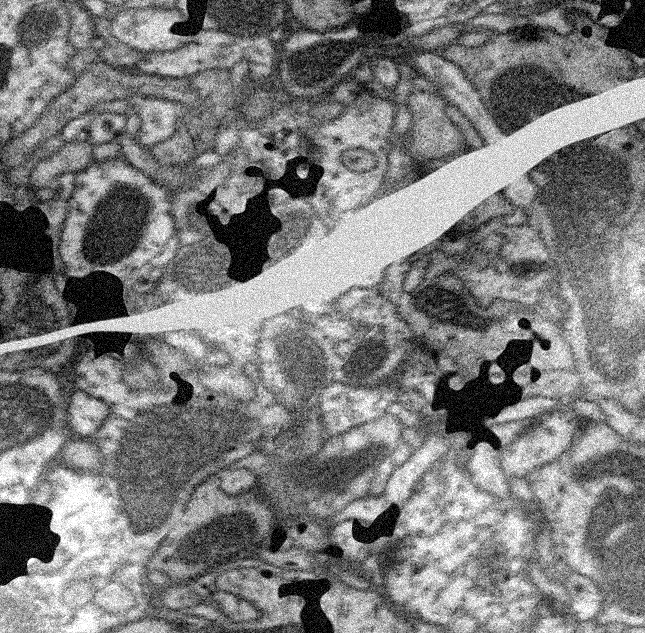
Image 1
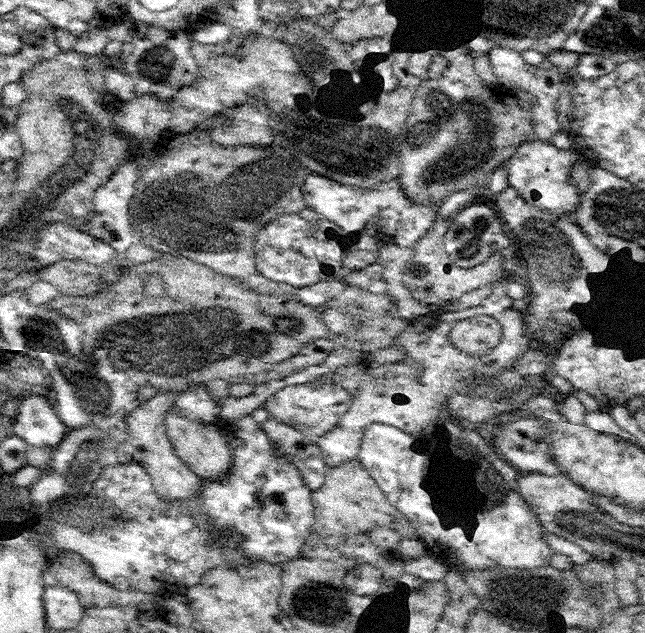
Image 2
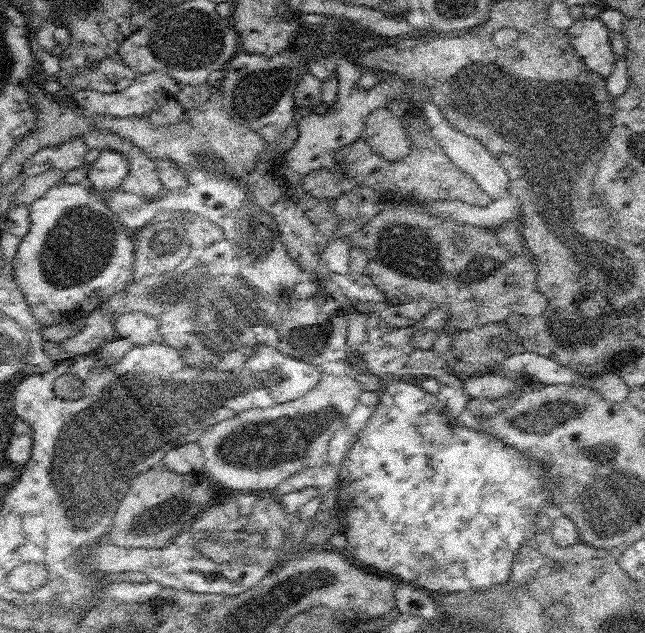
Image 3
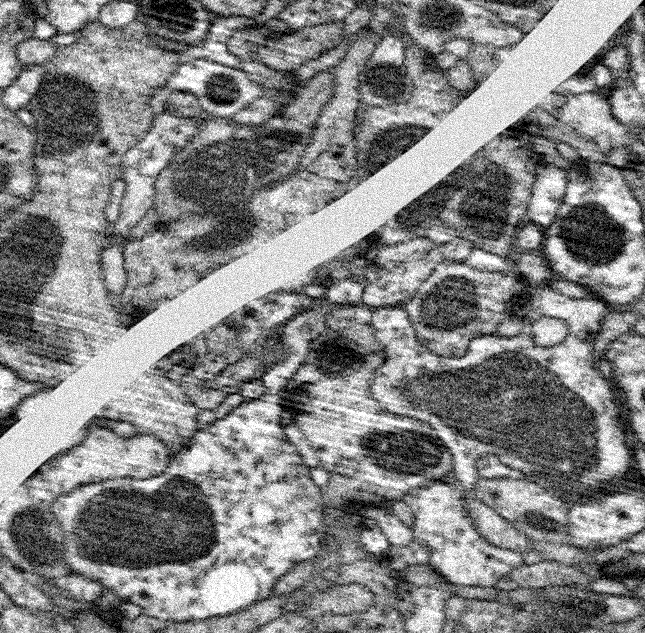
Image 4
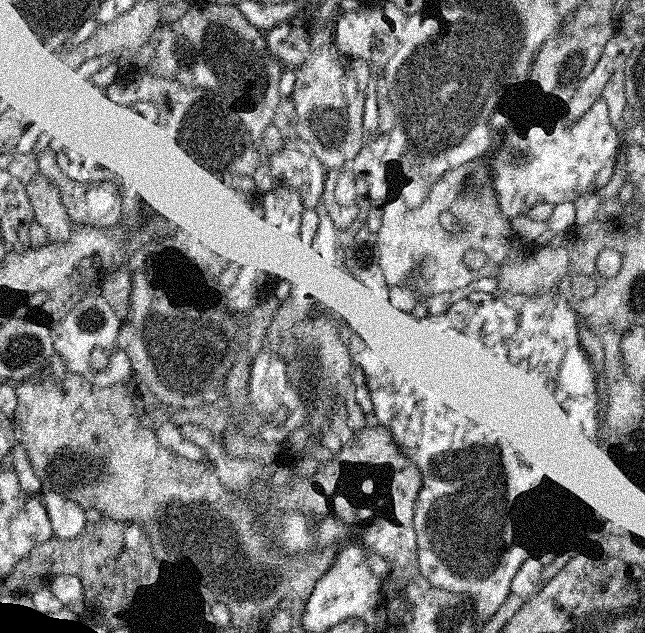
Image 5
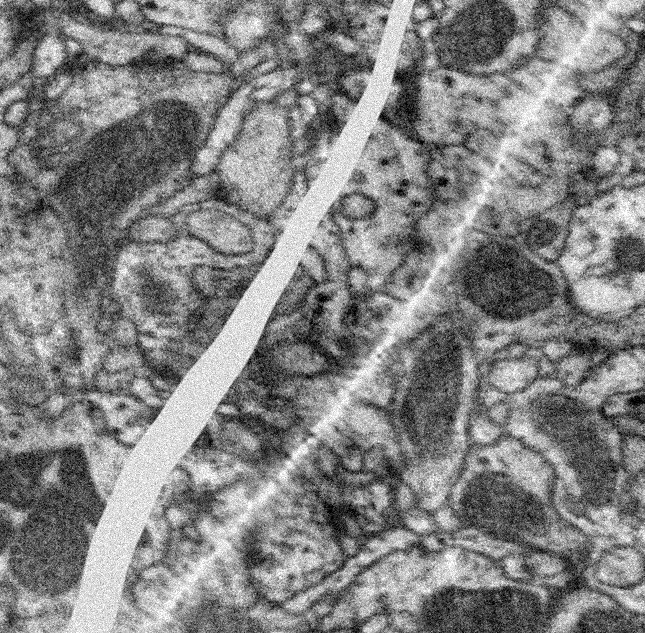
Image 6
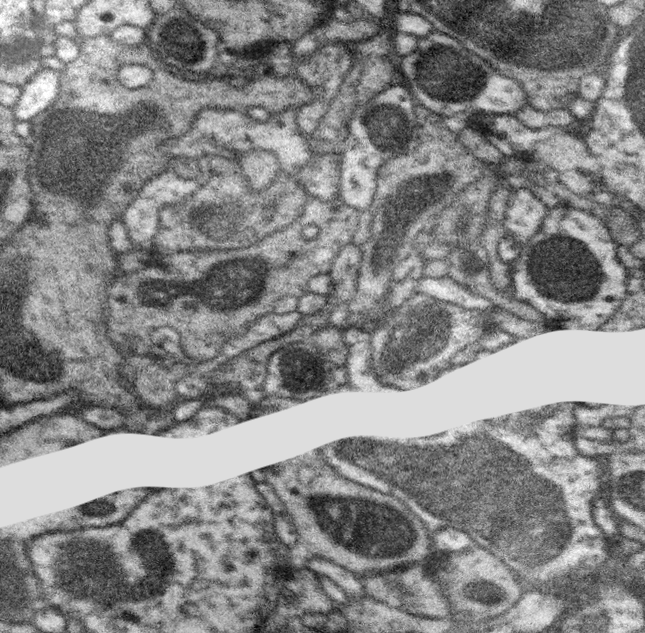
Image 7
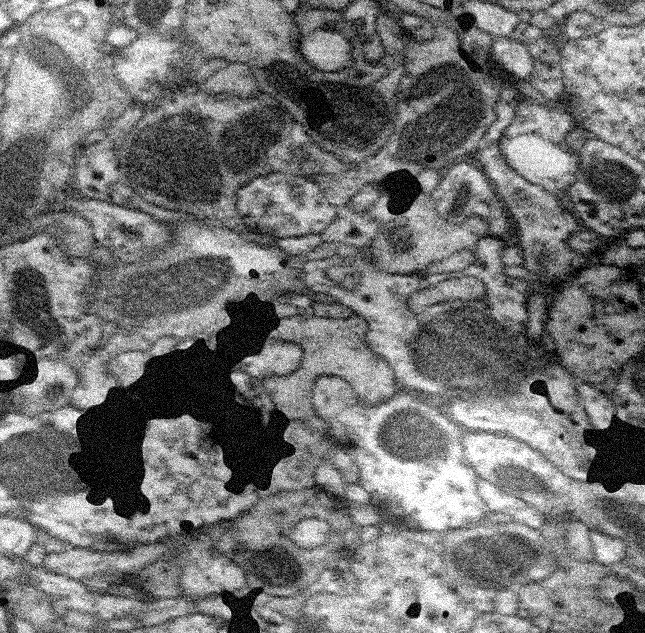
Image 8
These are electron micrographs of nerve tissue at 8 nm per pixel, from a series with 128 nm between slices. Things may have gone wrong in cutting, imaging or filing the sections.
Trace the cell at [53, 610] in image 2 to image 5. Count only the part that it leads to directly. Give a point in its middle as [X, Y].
[526, 583]

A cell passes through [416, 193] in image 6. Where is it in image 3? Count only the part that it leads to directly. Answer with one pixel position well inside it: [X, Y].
[320, 136]

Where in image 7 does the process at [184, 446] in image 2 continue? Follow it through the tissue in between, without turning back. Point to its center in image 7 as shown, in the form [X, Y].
[37, 318]

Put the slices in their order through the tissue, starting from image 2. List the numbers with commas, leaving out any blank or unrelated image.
2, 8, 5, 4, 7, 3, 1, 6

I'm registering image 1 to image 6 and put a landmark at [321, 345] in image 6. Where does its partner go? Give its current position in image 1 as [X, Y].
[397, 349]

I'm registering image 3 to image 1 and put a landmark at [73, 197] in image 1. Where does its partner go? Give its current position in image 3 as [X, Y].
[33, 229]

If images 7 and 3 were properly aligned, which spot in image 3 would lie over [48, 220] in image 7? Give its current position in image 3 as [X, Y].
[588, 190]

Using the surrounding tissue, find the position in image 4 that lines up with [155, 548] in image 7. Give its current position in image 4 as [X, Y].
[188, 500]

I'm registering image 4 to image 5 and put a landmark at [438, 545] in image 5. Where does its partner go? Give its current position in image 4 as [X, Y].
[91, 505]

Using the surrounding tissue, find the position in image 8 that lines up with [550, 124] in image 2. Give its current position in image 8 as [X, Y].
[542, 88]

